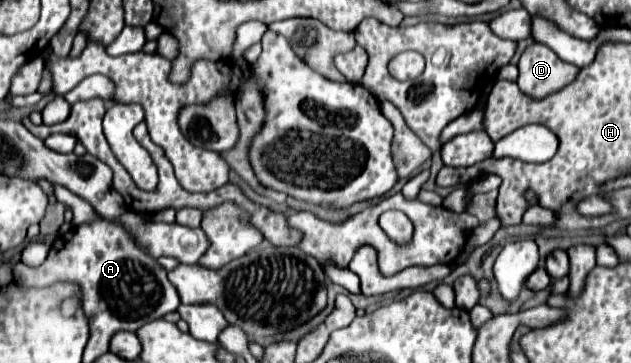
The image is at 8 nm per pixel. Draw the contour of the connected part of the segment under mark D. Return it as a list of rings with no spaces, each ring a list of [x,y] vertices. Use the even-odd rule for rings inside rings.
[[[537,42],[525,48],[517,66],[517,84],[525,94],[533,98],[543,98],[561,90],[573,82],[579,72],[577,66],[563,62],[549,47]]]

